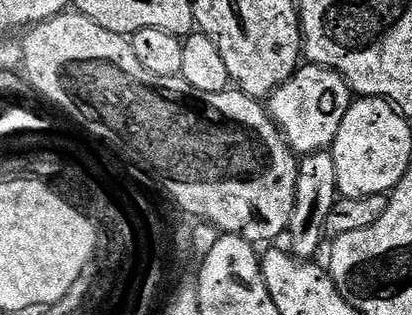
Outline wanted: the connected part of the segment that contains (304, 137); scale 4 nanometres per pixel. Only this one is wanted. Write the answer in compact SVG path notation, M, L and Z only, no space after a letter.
M303 65L290 79L286 79L280 87L271 92L269 112L286 139L287 146L292 152L304 157L332 146L342 117L346 115L352 102L353 92L342 75L329 67Z

